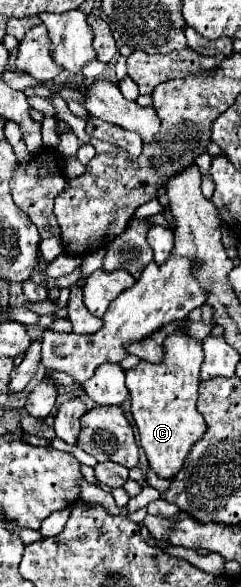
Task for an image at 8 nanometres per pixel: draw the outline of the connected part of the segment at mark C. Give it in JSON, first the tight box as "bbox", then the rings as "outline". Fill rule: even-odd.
{"bbox":[127,329,207,479],"outline":[[[183,329],[177,335],[165,339],[165,357],[153,365],[141,361],[135,369],[127,371],[127,389],[131,395],[131,413],[137,423],[139,443],[147,455],[149,469],[163,479],[173,479],[191,449],[191,445],[203,437],[207,425],[197,411],[199,369],[203,363],[203,349],[195,337],[185,335]]]}

